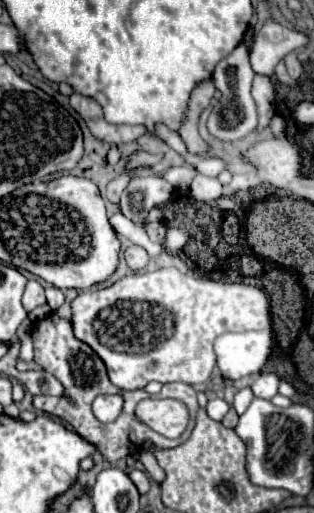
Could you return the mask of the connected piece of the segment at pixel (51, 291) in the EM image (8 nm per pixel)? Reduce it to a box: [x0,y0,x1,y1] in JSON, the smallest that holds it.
[46,286,64,310]

